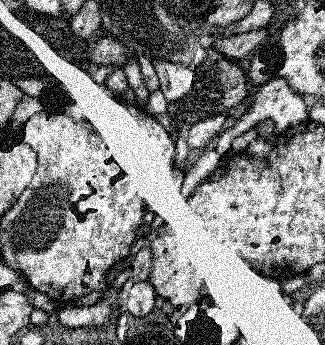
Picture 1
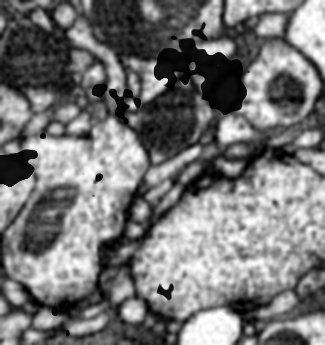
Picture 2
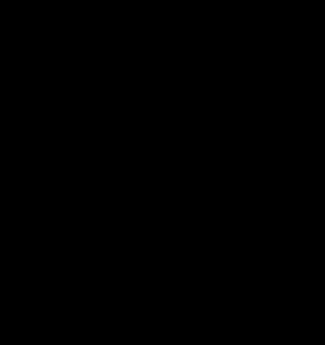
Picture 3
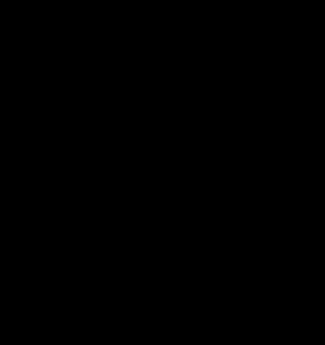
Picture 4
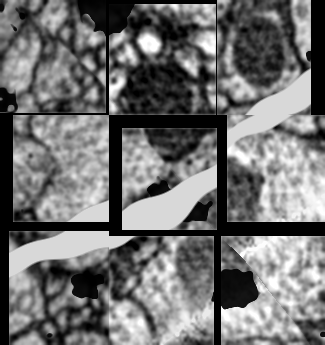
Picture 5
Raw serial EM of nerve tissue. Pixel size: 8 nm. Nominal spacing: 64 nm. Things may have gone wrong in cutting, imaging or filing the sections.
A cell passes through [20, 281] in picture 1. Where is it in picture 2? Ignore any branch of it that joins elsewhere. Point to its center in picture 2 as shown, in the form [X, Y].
[12, 291]

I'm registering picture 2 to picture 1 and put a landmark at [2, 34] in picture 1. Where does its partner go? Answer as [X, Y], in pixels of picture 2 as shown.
[14, 47]

